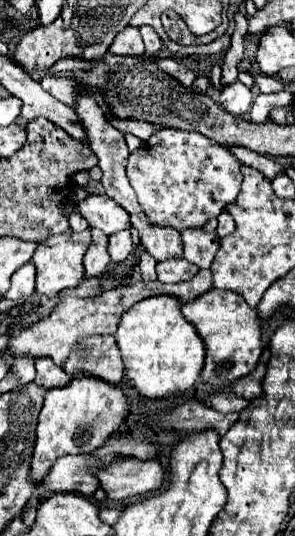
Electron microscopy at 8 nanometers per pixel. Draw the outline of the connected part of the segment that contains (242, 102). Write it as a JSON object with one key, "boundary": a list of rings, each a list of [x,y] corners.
{"boundary":[[[233,82],[221,90],[221,106],[233,116],[245,116],[251,108],[251,102],[251,90],[241,82]]]}

